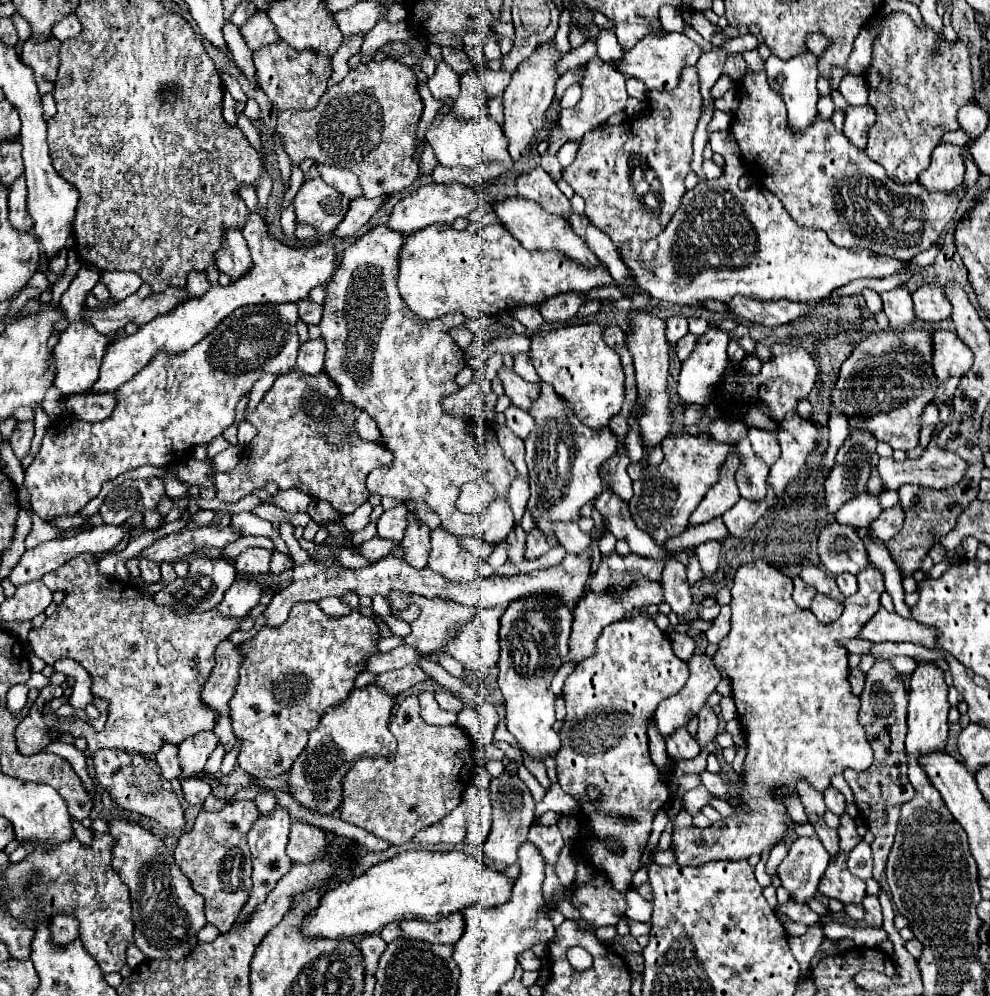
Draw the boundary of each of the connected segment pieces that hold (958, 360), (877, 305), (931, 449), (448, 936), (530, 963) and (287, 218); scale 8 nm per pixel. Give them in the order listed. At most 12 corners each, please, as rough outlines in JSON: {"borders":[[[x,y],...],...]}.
{"borders":[[[955,331],[933,333],[933,369],[939,381],[963,377],[971,349]],[[863,289],[861,295],[865,297],[867,309],[877,313],[883,309],[881,297],[871,291]],[[933,443],[917,461],[879,459],[883,489],[907,483],[945,489],[967,461]],[[461,913],[439,921],[399,923],[403,937],[453,945],[461,939]],[[523,951],[517,961],[523,971],[539,971],[541,961],[533,951]],[[293,201],[283,209],[281,227],[285,235],[295,231],[295,207]]]}

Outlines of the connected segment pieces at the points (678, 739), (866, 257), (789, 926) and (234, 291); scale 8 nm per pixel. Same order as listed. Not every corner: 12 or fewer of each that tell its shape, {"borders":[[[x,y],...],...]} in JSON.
{"borders":[[[685,729],[673,733],[667,753],[673,761],[693,759],[699,743]],[[725,171],[617,251],[667,303],[817,303],[907,265],[841,249]],[[787,916],[780,920],[789,936],[801,936],[808,927],[801,923],[789,922]],[[259,211],[251,271],[115,337],[91,393],[117,391],[157,351],[193,347],[237,307],[297,303],[333,281],[331,241],[283,245]]]}

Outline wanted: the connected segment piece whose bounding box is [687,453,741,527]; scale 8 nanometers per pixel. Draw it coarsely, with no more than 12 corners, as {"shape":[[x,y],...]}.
{"shape":[[729,453],[717,485],[689,517],[687,527],[721,517],[739,501],[733,481],[737,457]]}

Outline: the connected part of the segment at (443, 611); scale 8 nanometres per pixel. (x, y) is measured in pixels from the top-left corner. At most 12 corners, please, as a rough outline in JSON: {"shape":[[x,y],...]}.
{"shape":[[391,593],[391,609],[419,603],[405,643],[433,653],[483,607]]}

